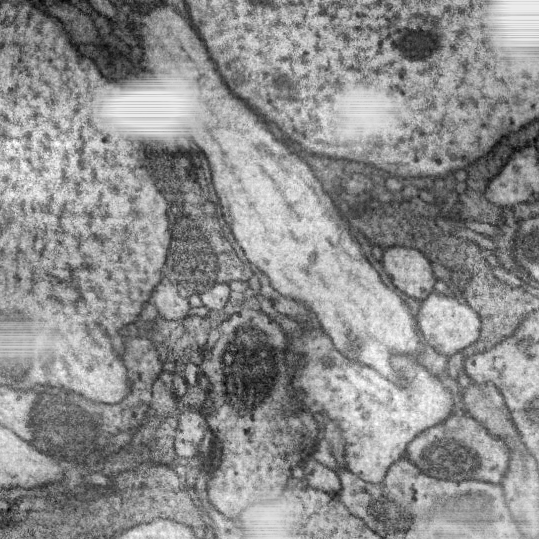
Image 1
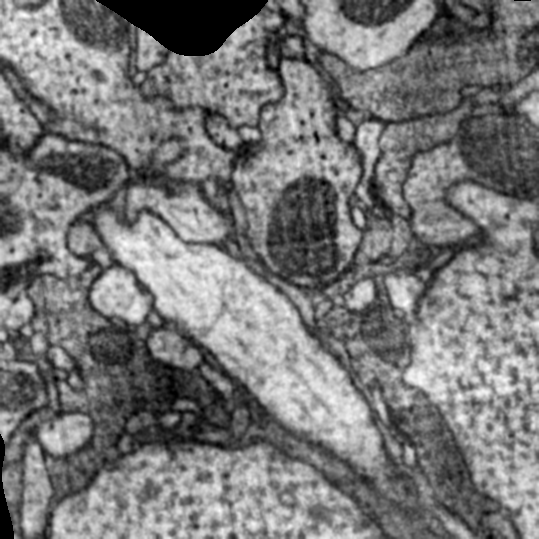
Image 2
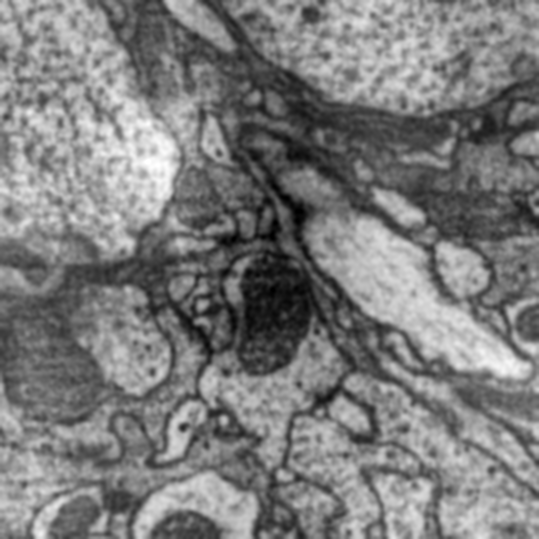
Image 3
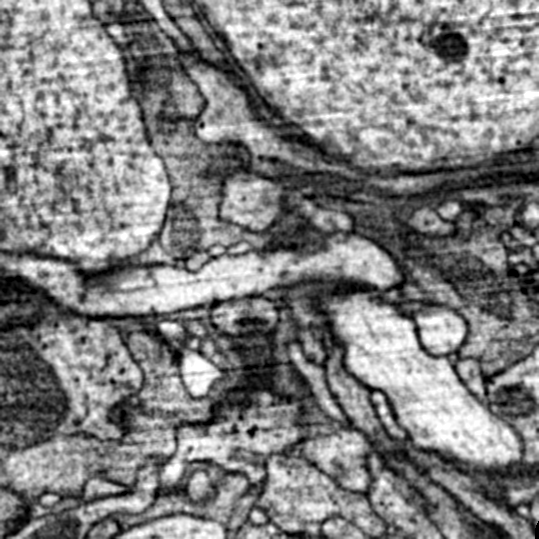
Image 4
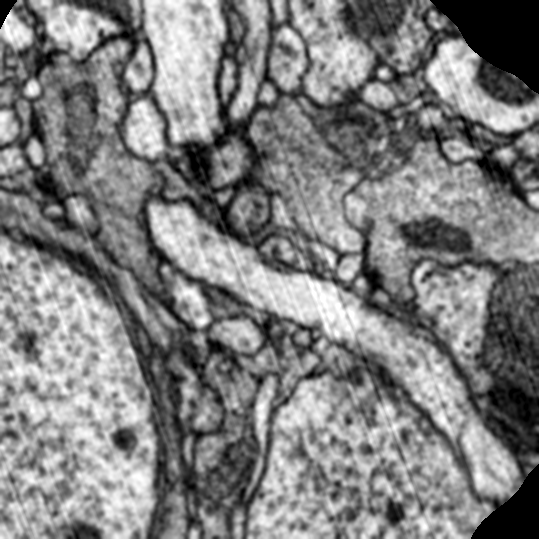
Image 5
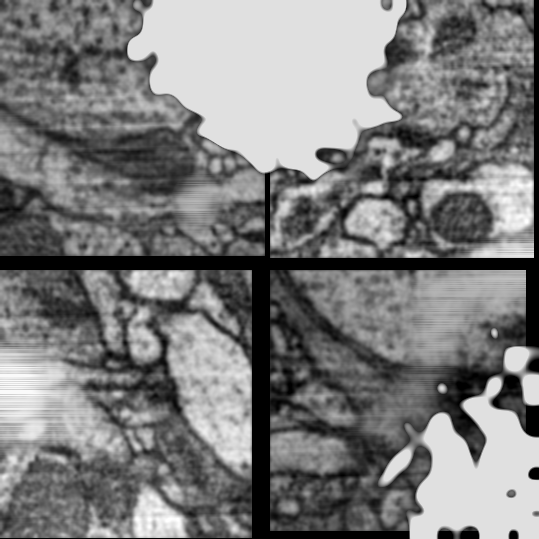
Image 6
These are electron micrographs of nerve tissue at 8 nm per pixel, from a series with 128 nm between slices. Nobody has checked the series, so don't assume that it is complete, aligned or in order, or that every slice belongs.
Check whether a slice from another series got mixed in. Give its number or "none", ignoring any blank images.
none

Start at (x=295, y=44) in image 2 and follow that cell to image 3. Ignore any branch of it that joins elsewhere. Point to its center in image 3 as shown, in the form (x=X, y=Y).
(x=280, y=514)

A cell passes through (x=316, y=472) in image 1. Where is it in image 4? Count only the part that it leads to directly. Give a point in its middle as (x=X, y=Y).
(x=341, y=456)

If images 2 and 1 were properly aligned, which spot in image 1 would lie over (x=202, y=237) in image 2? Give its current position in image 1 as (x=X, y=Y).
(x=358, y=370)

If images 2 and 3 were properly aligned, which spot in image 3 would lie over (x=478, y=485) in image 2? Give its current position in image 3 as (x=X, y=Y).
(x=121, y=49)

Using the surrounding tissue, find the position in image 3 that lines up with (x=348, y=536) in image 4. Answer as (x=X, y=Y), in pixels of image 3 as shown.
(x=381, y=478)

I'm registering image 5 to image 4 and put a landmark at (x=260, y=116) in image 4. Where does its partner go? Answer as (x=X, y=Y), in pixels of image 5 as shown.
(x=170, y=401)

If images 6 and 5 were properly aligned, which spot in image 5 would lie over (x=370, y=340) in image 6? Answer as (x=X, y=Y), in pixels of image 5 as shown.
(x=120, y=334)

